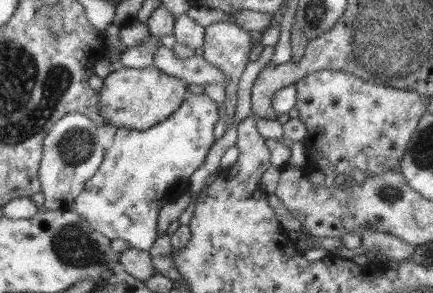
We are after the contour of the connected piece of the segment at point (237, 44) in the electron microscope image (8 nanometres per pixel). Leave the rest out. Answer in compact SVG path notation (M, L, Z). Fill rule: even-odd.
M219 22L204 28L203 57L225 75L224 105L227 115L233 123L237 102L238 84L249 61L249 53L256 41L256 35L243 30L233 22Z

